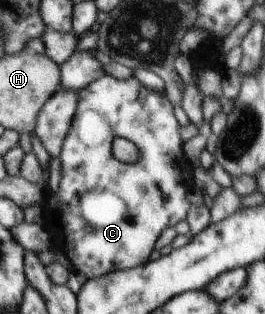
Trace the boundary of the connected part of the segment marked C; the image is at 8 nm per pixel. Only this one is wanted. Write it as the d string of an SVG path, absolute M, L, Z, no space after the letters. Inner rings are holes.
M105 74L83 89L80 89L77 92L77 96L79 98L77 109L69 131L63 140L61 153L59 154L62 180L60 182L60 190L56 192L56 196L60 202L61 213L58 218L51 219L52 224L57 224L61 228L60 232L64 237L64 242L66 242L66 250L68 250L67 258L71 262L73 271L84 274L84 276L90 280L108 274L108 272L114 272L114 270L133 269L152 260L151 254L154 252L154 244L156 244L156 240L160 238L162 230L164 230L164 228L170 228L170 226L176 226L180 221L186 220L191 203L188 201L188 198L186 198L186 186L184 186L184 182L182 182L184 172L182 172L182 168L178 166L178 160L180 160L180 153L182 153L184 142L179 136L180 126L174 115L173 104L164 96L164 93L161 95L149 91L142 86L142 83L135 76L127 78L126 80L118 80L116 77ZM114 140L134 142L141 154L138 162L136 162L136 164L126 164L117 160L114 155L112 155L112 142Z

